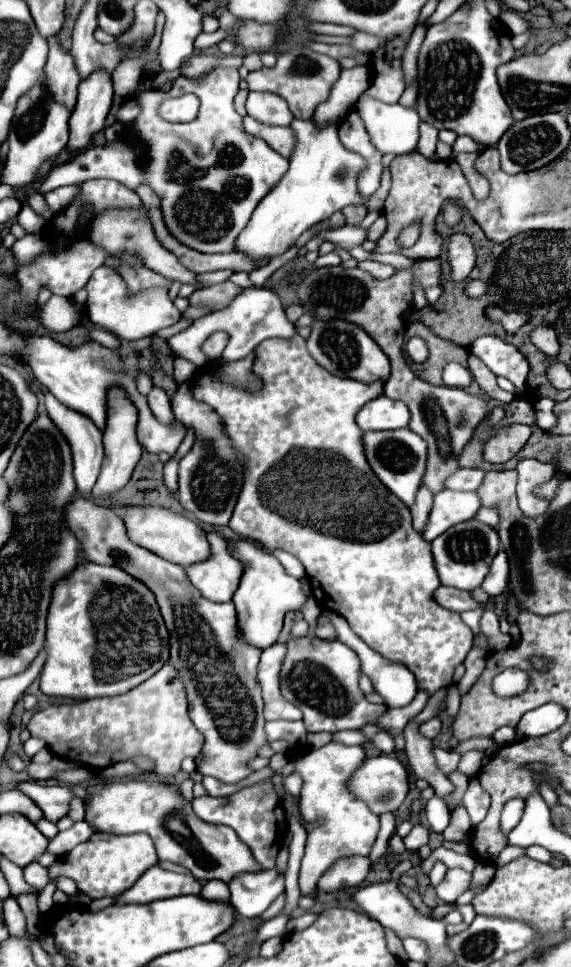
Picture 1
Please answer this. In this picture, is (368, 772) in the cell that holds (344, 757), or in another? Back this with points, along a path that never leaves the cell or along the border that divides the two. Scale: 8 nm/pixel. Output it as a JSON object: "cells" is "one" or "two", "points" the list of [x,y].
{"cells":"two","points":[[366,757],[361,765],[359,765],[359,768],[353,771],[352,777],[349,777],[346,784],[347,789],[357,799],[364,801],[373,812]]}

